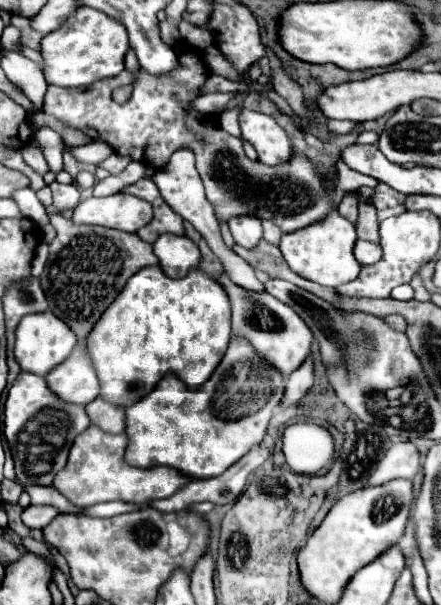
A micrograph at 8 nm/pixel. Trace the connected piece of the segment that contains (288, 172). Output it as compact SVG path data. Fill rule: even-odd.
M184 48L178 54L178 70L174 70L174 74L152 76L138 68L138 72L124 70L116 77L98 80L88 88L48 86L44 112L78 128L92 142L104 142L116 154L128 156L132 162L154 166L156 170L166 170L166 162L174 150L190 146L196 154L196 168L204 182L206 198L214 206L218 222L228 222L234 216L256 216L260 220L272 220L282 232L294 232L326 218L334 208L334 184L308 156L294 150L290 162L278 166L250 160L238 136L224 132L216 122L208 122L212 114L202 114L192 108L208 76L210 72L202 54ZM120 84L132 84L134 88L126 104L114 104L112 100L112 88Z

